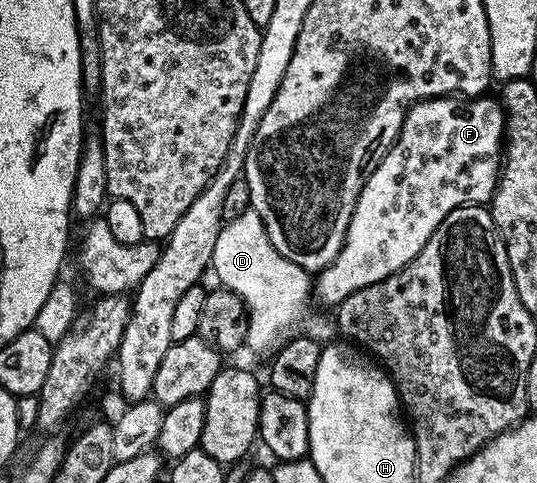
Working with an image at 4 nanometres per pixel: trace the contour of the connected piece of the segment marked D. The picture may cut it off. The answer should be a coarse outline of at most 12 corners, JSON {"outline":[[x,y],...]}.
{"outline":[[253,208],[223,225],[211,271],[246,305],[245,345],[273,351],[310,314],[309,271],[276,252]]}

